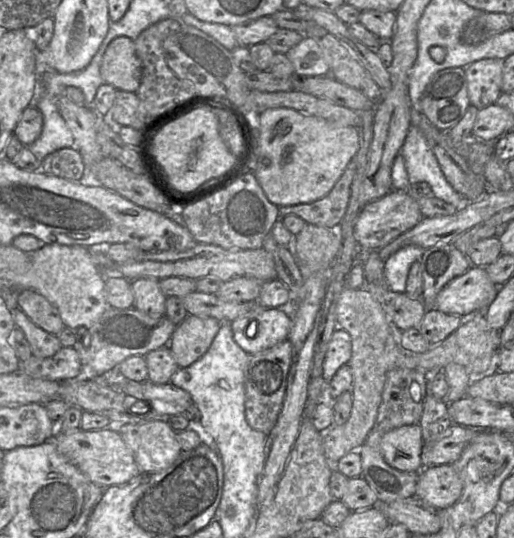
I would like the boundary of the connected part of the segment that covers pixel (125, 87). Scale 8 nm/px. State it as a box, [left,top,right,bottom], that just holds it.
[100,36,142,92]

